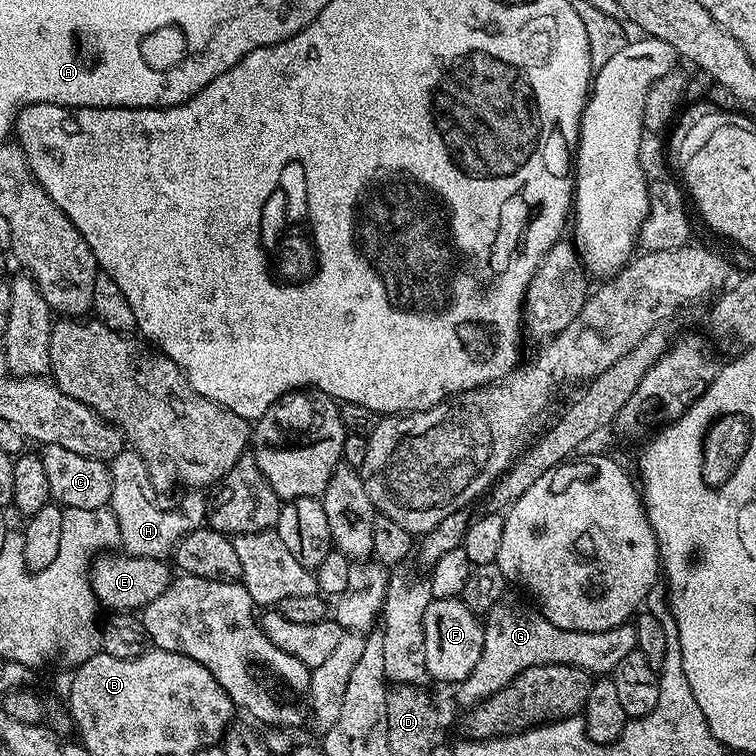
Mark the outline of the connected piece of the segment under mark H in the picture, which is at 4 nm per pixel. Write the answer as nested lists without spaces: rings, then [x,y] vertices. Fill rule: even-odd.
[[[131,450],[119,452],[110,461],[110,471],[112,474],[110,507],[114,518],[118,518],[120,543],[127,555],[155,560],[167,557],[167,552],[169,555],[179,540],[190,530],[201,527],[205,523],[209,505],[206,496],[204,500],[205,493],[200,490],[185,491],[180,504],[163,508],[156,501],[158,492],[152,487],[152,479],[149,478],[146,470],[146,462],[142,462],[137,452]]]

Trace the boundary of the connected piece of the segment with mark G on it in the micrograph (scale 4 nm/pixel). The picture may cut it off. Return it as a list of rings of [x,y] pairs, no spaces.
[[[510,600],[495,604],[483,617],[482,658],[478,658],[478,666],[474,666],[474,670],[470,670],[463,682],[454,688],[456,700],[463,706],[478,704],[490,694],[502,690],[530,666],[569,664],[593,674],[610,674],[618,662],[626,658],[626,654],[637,651],[635,630],[631,623],[601,632],[562,630],[535,607],[527,608],[516,600]]]

